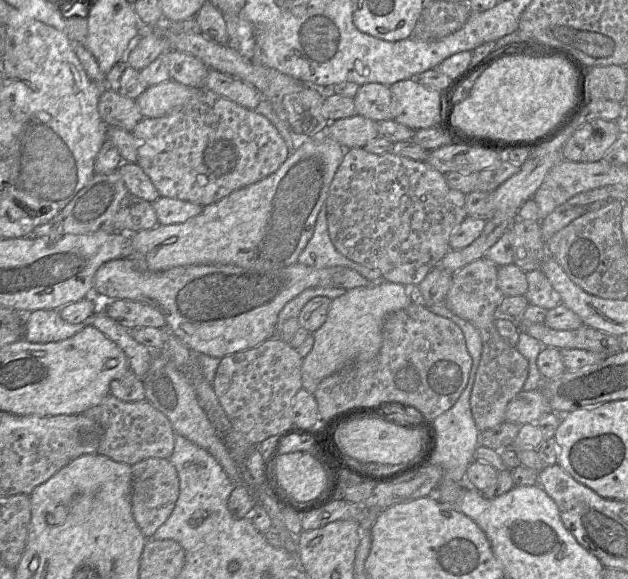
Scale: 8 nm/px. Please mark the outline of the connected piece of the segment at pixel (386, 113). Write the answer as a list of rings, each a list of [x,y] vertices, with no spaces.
[[[364,84],[359,87],[353,100],[357,115],[376,122],[393,119],[393,99],[387,85]]]

